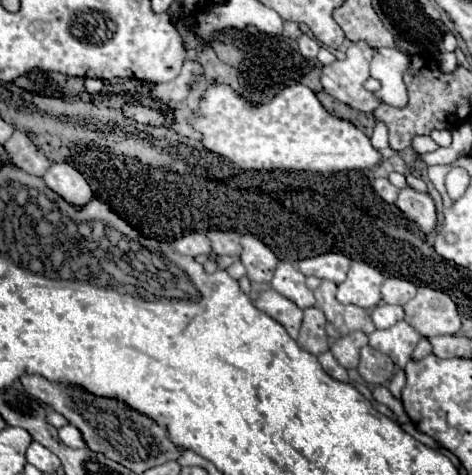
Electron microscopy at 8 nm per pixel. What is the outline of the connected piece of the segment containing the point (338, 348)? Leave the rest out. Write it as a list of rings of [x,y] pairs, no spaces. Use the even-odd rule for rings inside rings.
[[[353,332],[347,334],[339,340],[335,340],[335,344],[331,346],[331,354],[335,356],[335,360],[343,366],[343,368],[357,368],[359,364],[359,350],[367,346],[367,336],[363,332]]]

